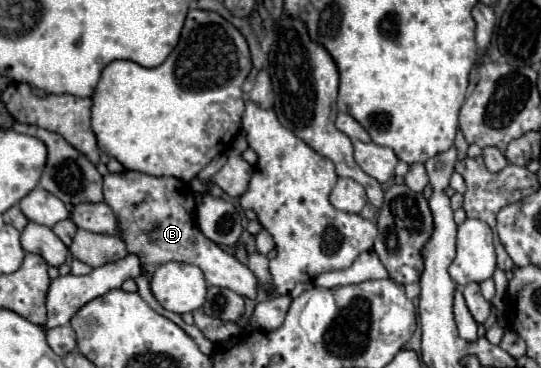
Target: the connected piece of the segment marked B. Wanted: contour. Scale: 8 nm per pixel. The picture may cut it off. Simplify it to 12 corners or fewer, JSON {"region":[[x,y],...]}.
{"region":[[104,176],[104,202],[144,266],[188,262],[256,298],[256,276],[196,226],[170,176]]}

